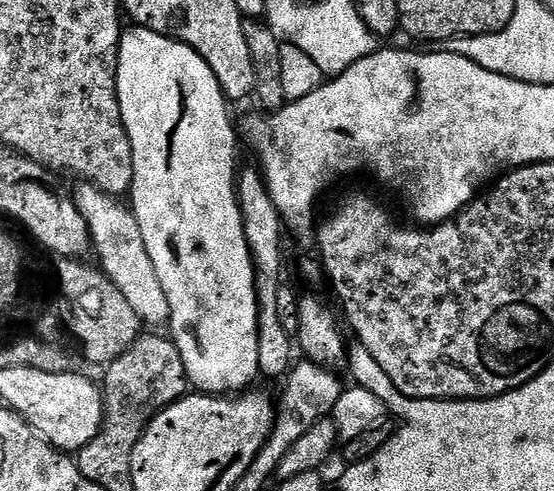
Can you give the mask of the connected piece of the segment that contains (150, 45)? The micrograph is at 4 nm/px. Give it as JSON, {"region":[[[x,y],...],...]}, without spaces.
{"region":[[[132,27],[132,32],[124,31],[119,41],[119,69],[117,70],[117,94],[121,106],[121,118],[133,146],[133,182],[129,193],[129,207],[141,226],[141,238],[145,238],[145,250],[153,258],[153,270],[161,281],[161,290],[169,298],[169,335],[174,340],[177,350],[181,351],[182,361],[188,383],[200,393],[206,395],[224,395],[244,391],[255,376],[258,377],[259,363],[257,334],[259,333],[259,303],[255,293],[255,267],[251,261],[251,251],[245,242],[245,226],[241,218],[239,200],[235,196],[237,167],[235,168],[235,128],[231,125],[231,116],[227,113],[229,101],[224,96],[213,70],[189,46],[179,40],[170,40],[148,28]]]}

